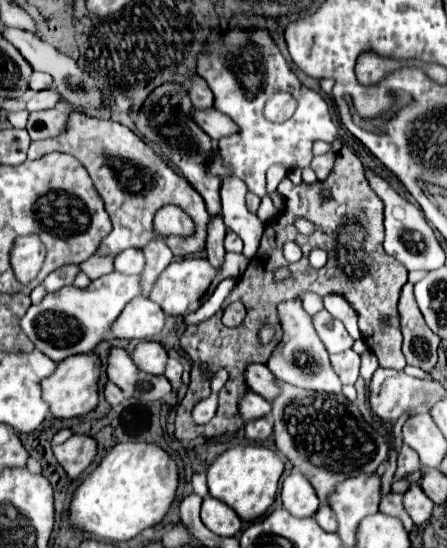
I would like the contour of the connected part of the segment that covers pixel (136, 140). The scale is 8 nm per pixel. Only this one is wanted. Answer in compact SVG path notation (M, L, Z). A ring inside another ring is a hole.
M70 113L70 121L66 125L66 131L54 139L44 141L32 141L28 149L28 159L38 159L46 153L60 151L74 155L90 173L96 191L100 193L104 207L112 219L112 233L102 241L98 247L98 255L114 253L134 247L142 249L146 247L154 237L154 215L164 205L176 205L182 211L188 213L188 217L194 221L194 233L188 237L166 237L168 247L176 257L186 257L204 251L206 243L206 231L208 231L208 211L204 205L204 199L194 191L194 187L178 175L160 155L152 151L136 133L132 133L126 125L120 125L116 121L96 119L88 117L84 113Z

